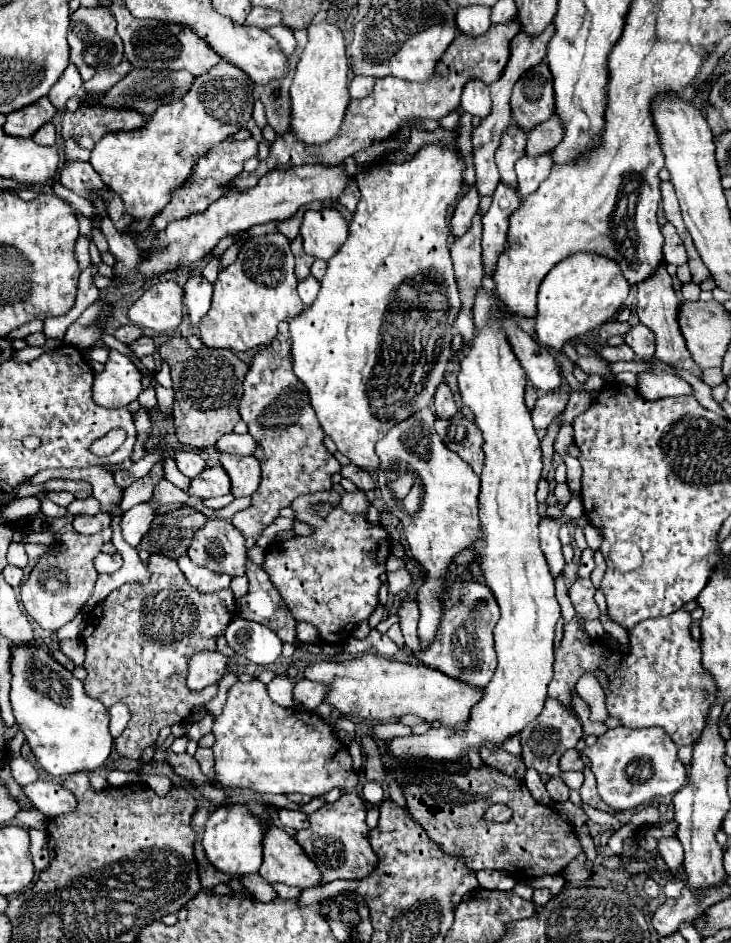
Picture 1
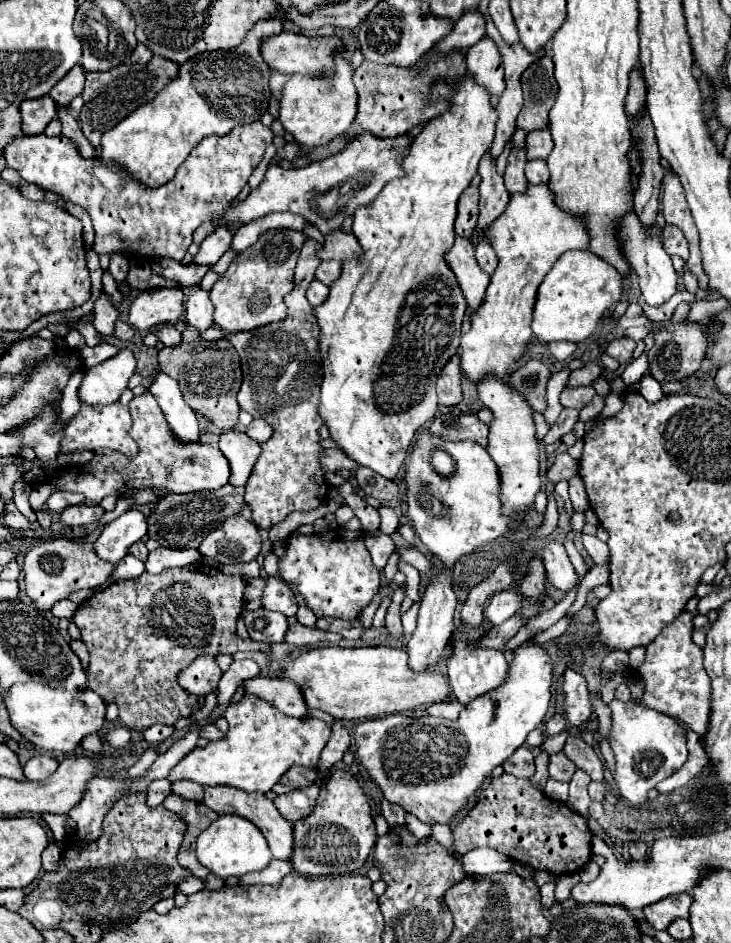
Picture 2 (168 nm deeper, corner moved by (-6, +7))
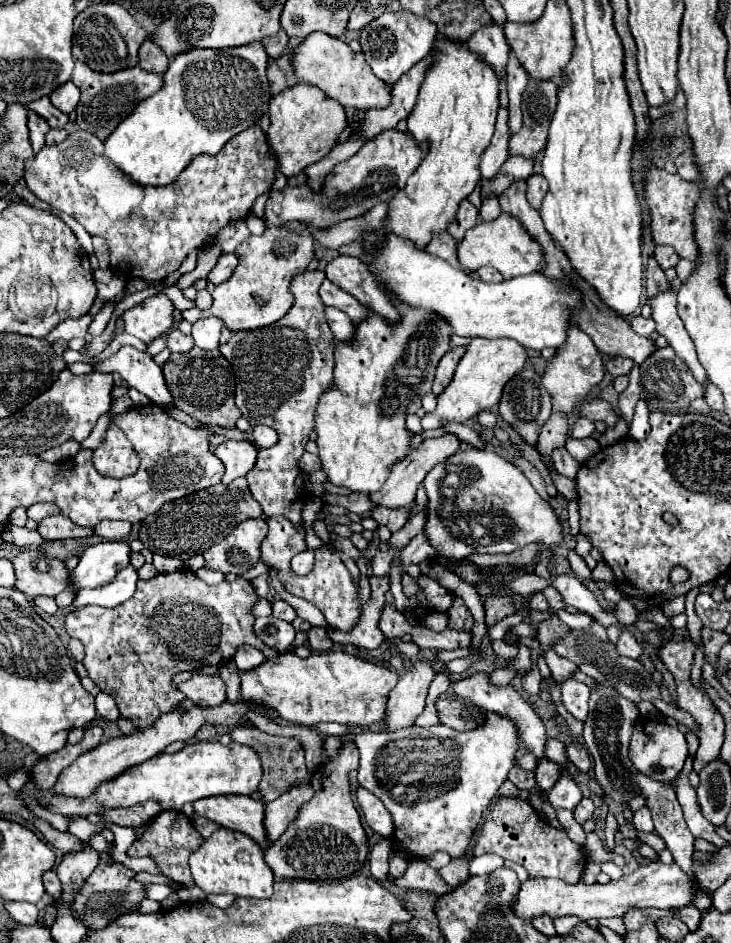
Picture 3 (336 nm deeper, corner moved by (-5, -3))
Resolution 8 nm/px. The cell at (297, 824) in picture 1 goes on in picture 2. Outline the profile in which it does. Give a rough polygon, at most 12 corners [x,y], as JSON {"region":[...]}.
{"region":[[318,786],[300,788],[274,800],[290,822],[310,816]]}

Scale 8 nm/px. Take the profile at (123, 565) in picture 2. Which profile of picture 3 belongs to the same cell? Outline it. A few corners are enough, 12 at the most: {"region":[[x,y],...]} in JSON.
{"region":[[129,564],[101,588],[85,588],[73,606],[115,608],[135,594]]}

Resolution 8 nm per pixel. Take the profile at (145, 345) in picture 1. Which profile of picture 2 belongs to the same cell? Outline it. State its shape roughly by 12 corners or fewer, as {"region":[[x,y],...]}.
{"region":[[168,324],[156,330],[164,346],[178,346],[180,332]]}

